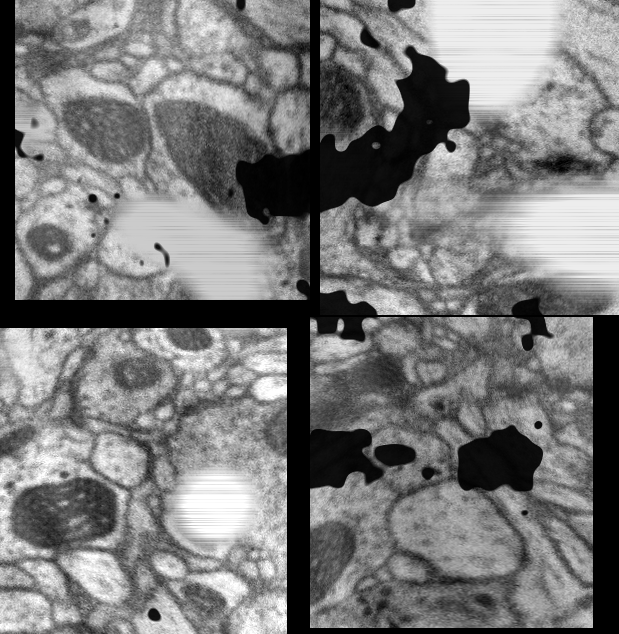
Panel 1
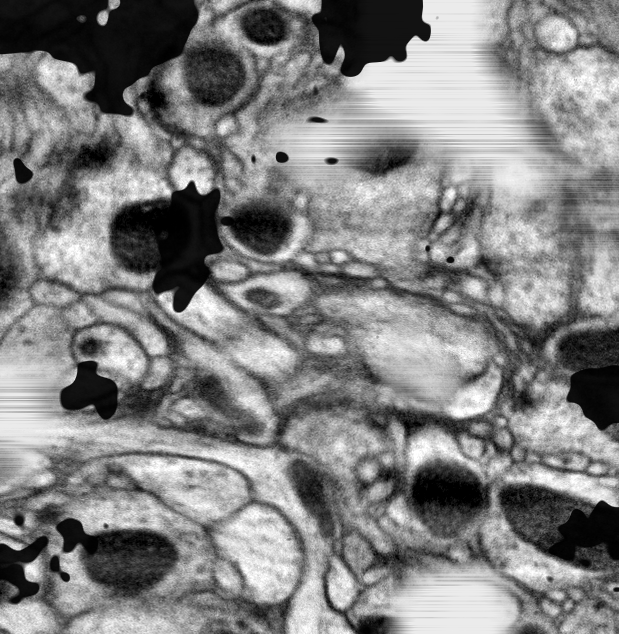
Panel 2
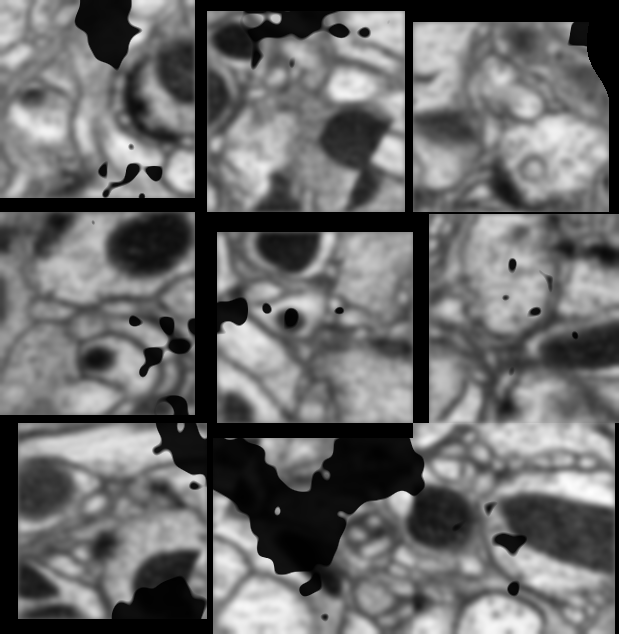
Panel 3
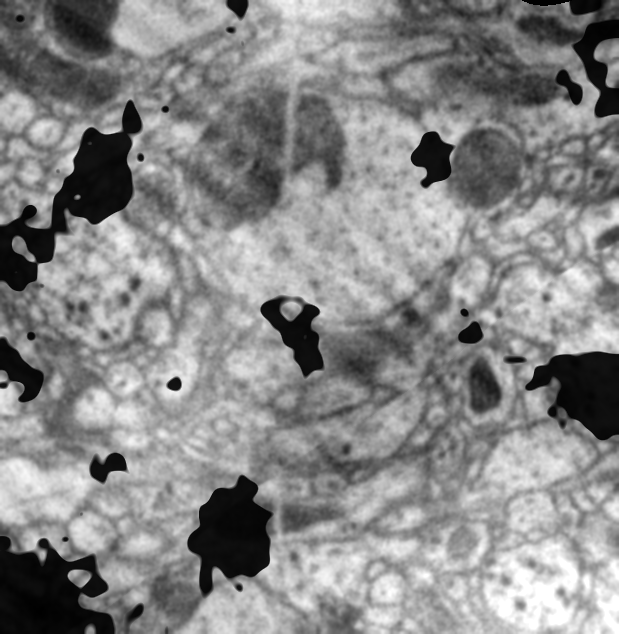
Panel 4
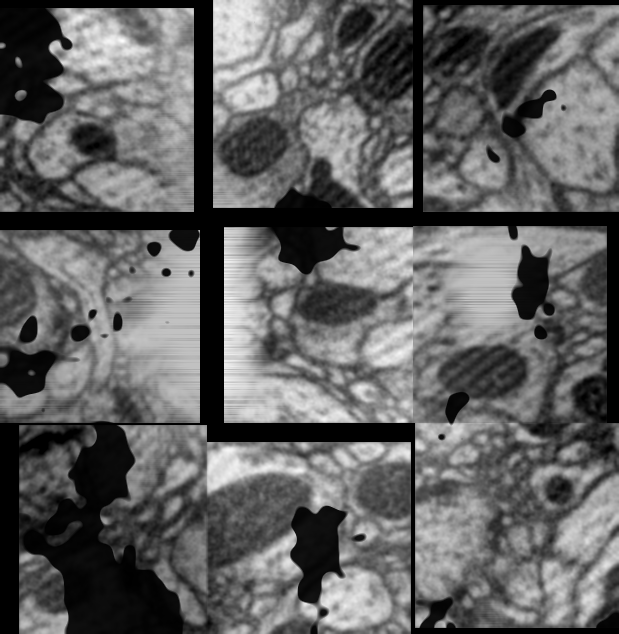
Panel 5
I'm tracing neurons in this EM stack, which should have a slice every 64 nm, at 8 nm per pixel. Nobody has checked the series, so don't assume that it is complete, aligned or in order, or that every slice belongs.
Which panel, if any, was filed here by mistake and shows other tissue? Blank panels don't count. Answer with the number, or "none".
4

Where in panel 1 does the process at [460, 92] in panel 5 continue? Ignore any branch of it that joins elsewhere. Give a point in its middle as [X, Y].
[21, 174]

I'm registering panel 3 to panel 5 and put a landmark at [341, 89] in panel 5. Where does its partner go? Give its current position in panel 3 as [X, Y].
[252, 99]

